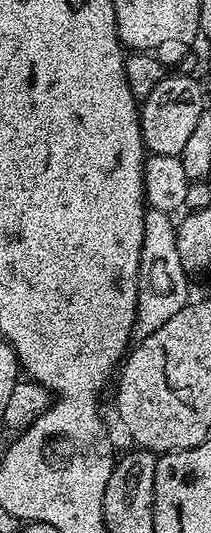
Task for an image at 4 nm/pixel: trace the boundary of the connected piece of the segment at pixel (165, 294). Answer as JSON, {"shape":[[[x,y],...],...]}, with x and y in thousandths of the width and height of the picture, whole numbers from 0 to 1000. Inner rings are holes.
{"shape":[[[697,392],[678,398],[678,458],[659,484],[659,552],[673,559],[640,572],[630,615],[635,627],[659,632],[720,629],[896,567],[896,516],[863,503],[839,478],[834,420],[820,415],[810,418],[810,411],[815,405],[787,396]]]}

